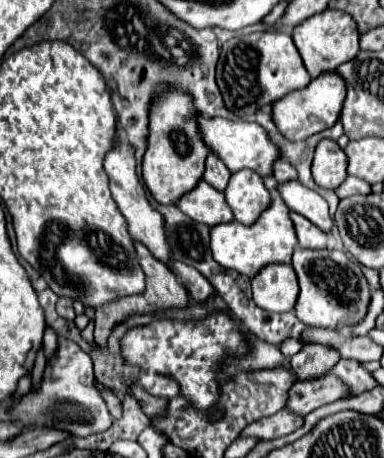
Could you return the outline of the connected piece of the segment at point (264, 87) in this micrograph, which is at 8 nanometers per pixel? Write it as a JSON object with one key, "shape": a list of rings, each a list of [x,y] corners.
{"shape":[[[254,32],[248,36],[236,36],[222,46],[220,60],[216,66],[216,82],[222,98],[230,112],[238,116],[244,110],[260,108],[264,104],[276,102],[286,94],[300,90],[310,84],[310,74],[306,72],[302,58],[294,46],[288,32]]]}

